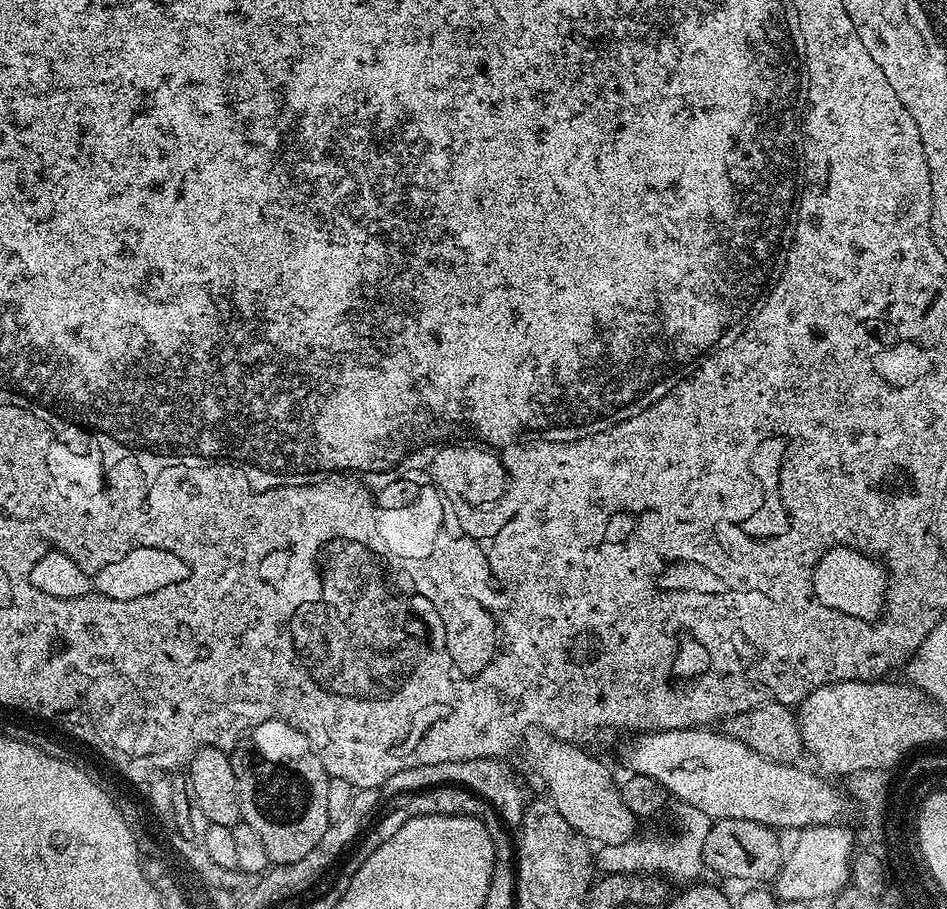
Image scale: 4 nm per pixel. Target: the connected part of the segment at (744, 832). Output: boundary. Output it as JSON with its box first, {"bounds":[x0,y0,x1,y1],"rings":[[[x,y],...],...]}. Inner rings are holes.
{"bounds":[699,816,780,882],"rings":[[[729,816],[707,825],[708,833],[699,841],[703,867],[732,880],[772,882],[780,872],[779,852],[767,824],[750,822],[742,816]]]}

